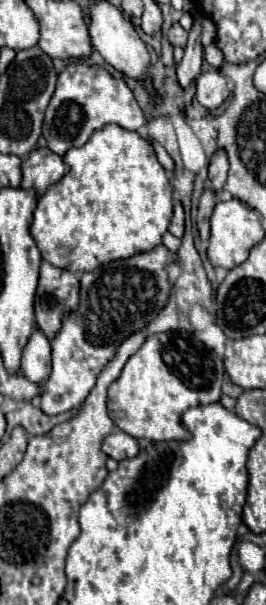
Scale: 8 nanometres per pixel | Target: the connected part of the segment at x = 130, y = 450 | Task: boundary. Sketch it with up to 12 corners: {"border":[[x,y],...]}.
{"border":[[112,432],[102,452],[114,460],[132,458],[140,442],[126,432]]}

